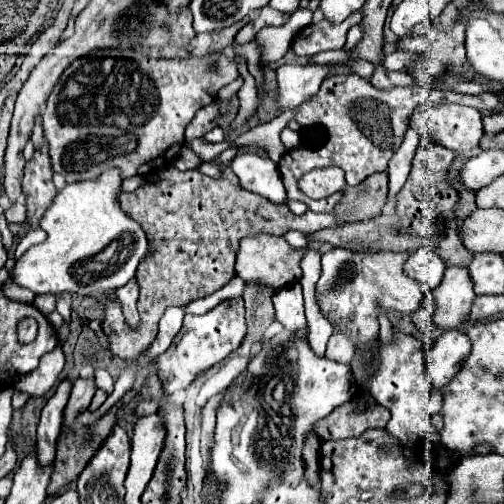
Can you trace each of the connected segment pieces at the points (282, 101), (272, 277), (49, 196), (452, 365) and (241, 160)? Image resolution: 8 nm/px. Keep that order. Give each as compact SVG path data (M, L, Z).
M282 65L276 71L278 77L278 95L276 95L276 109L288 111L296 109L310 97L318 93L322 79L330 73L332 65Z
M252 235L250 239L242 239L238 259L236 259L236 273L248 281L248 283L258 283L264 287L272 289L282 289L290 283L300 281L302 269L300 269L300 259L304 257L306 249L294 251L284 237L274 237L274 235Z
M36 149L34 157L24 167L22 193L26 197L28 213L34 213L38 207L48 207L56 197L56 189L52 185L50 155L42 149Z
M446 331L432 347L426 371L434 389L442 389L454 379L462 363L470 355L470 339L462 331Z
M242 153L232 161L232 171L238 175L244 189L260 193L270 203L286 203L286 189L278 171L278 165L264 155Z

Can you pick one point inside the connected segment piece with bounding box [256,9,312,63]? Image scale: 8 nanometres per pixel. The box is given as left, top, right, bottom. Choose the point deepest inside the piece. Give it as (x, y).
(274, 43)

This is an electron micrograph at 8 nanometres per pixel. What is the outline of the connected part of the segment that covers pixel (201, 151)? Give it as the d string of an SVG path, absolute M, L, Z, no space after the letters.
M194 139L194 143L188 143L188 147L192 147L202 159L206 161L212 161L216 155L220 155L224 149L228 149L228 141L222 141L222 143L216 143L216 145L210 145L202 139Z

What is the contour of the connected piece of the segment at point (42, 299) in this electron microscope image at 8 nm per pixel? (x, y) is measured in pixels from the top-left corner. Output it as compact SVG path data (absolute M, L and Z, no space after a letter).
M36 295L34 299L34 305L44 313L44 315L50 315L52 311L56 311L56 297L54 295Z

